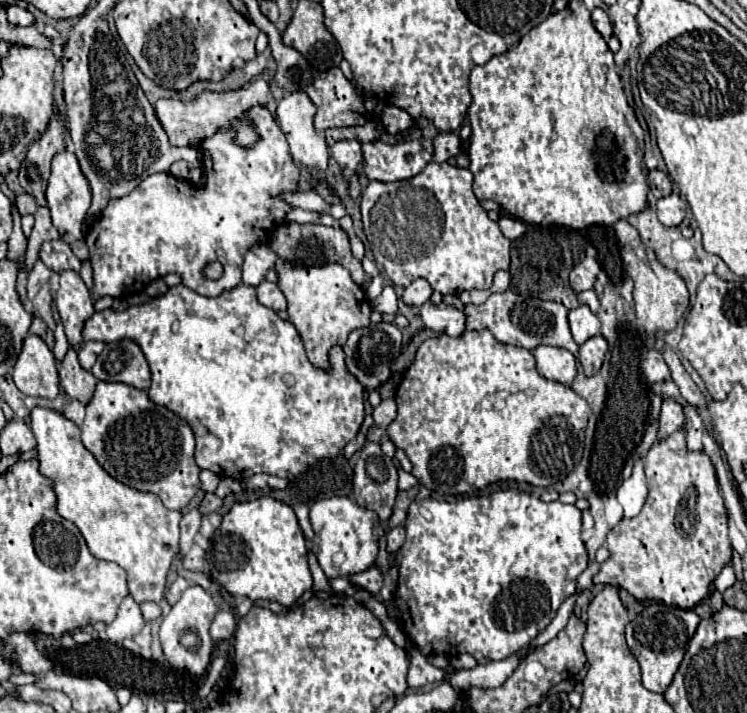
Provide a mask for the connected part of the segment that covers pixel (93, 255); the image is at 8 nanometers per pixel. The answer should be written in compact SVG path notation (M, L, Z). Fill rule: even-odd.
M254 107L246 115L254 121L260 141L250 149L242 149L234 145L232 131L220 131L214 137L206 139L204 141L204 175L208 177L206 187L196 189L192 183L176 179L170 173L154 173L146 177L132 193L118 199L110 199L100 219L92 225L92 229L86 235L86 245L90 249L90 263L94 271L92 287L94 301L98 301L100 297L126 299L130 295L144 291L152 281L168 273L180 273L182 283L204 297L216 297L222 291L234 289L240 283L240 267L244 253L256 241L266 243L272 231L280 223L284 223L284 215L290 207L280 199L280 193L296 191L298 185L298 167L290 159L286 137L272 119L270 111L266 107ZM214 261L222 263L224 267L222 277L206 279L202 271Z

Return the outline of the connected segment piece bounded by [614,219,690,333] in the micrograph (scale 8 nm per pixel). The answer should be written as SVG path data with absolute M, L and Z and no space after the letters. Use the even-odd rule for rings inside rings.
M620 219L614 225L614 229L622 247L622 261L624 261L626 273L634 281L634 301L636 301L634 327L638 331L658 331L658 333L672 331L690 303L690 295L684 279L676 271L670 271L668 267L662 267L662 263L658 263L658 257L654 255L654 251L650 251L650 247L642 243L638 231L634 231L634 227L626 219Z

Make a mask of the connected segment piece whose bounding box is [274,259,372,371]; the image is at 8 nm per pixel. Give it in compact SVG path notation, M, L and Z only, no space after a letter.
M278 259L274 269L278 273L278 287L288 299L290 323L296 325L310 363L322 371L328 371L330 369L328 351L334 345L346 343L350 331L358 327L366 327L370 323L372 305L364 289L356 285L350 273L346 271L346 267L338 263L302 267L302 265L294 265L292 261Z

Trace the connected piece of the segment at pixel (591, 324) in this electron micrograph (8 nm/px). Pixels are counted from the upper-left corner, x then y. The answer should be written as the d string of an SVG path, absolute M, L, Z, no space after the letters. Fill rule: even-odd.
M580 305L578 309L572 309L568 313L568 321L570 321L570 331L572 337L578 345L586 343L586 339L594 337L600 333L600 321L598 317L590 311L588 305Z

